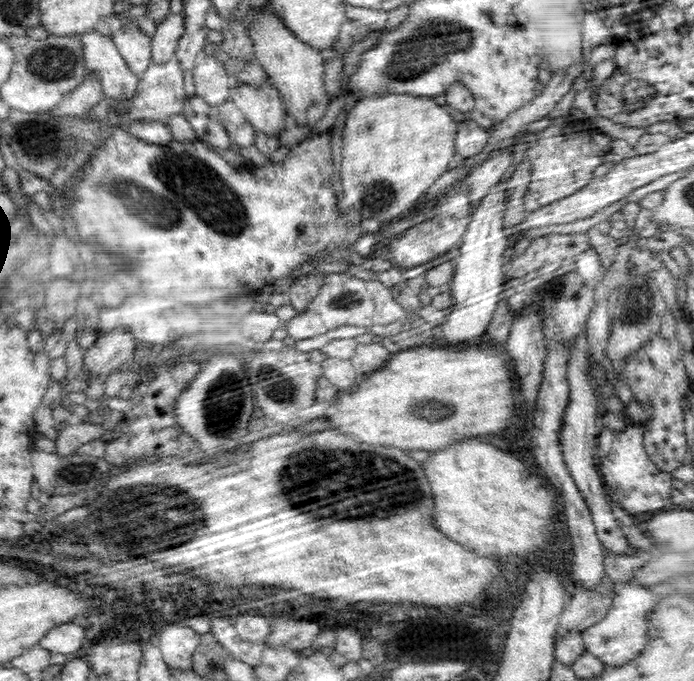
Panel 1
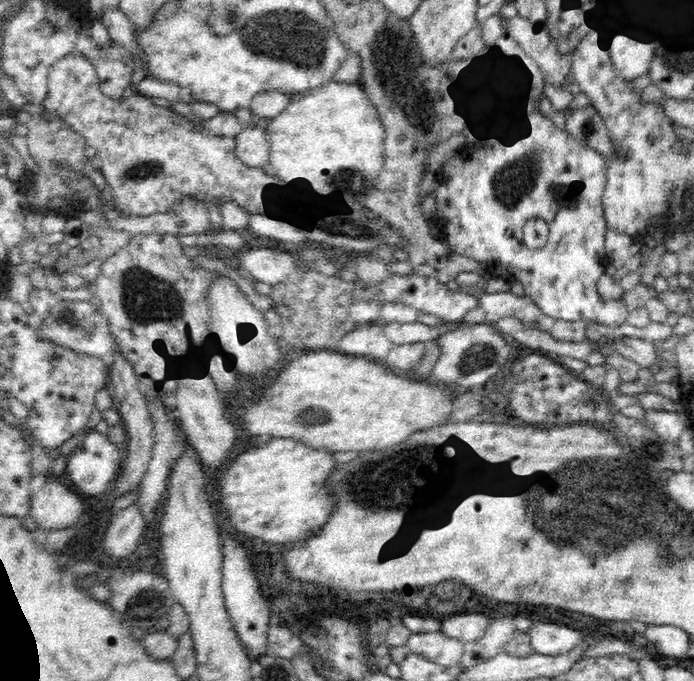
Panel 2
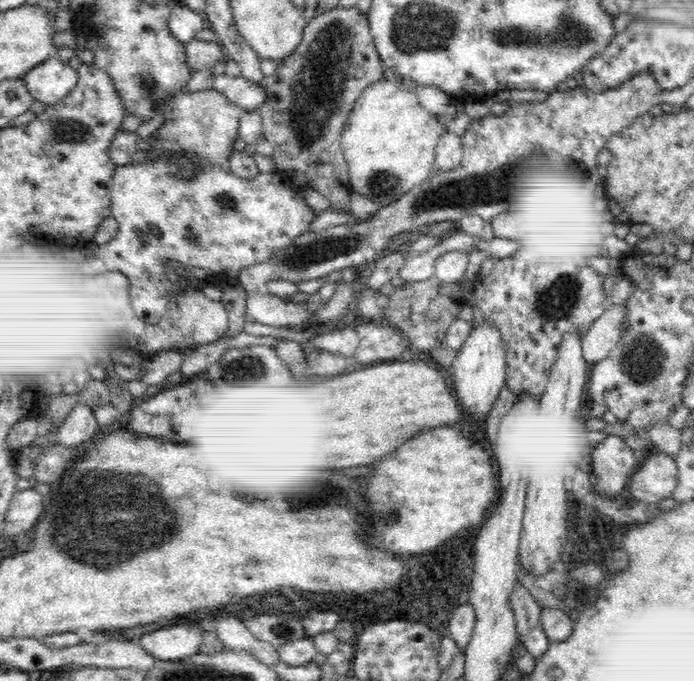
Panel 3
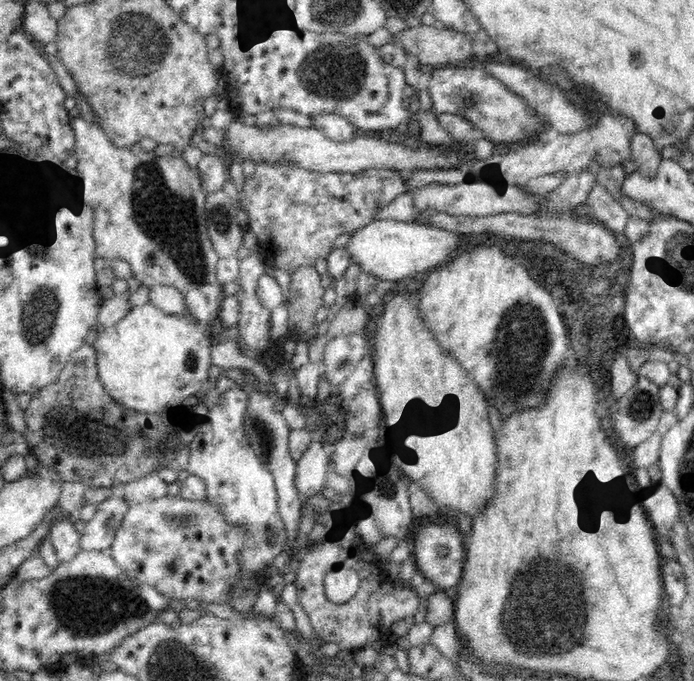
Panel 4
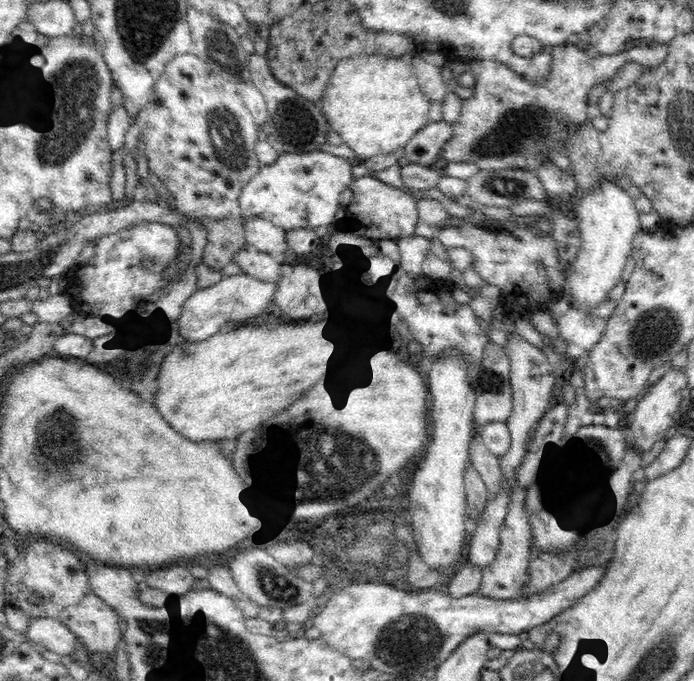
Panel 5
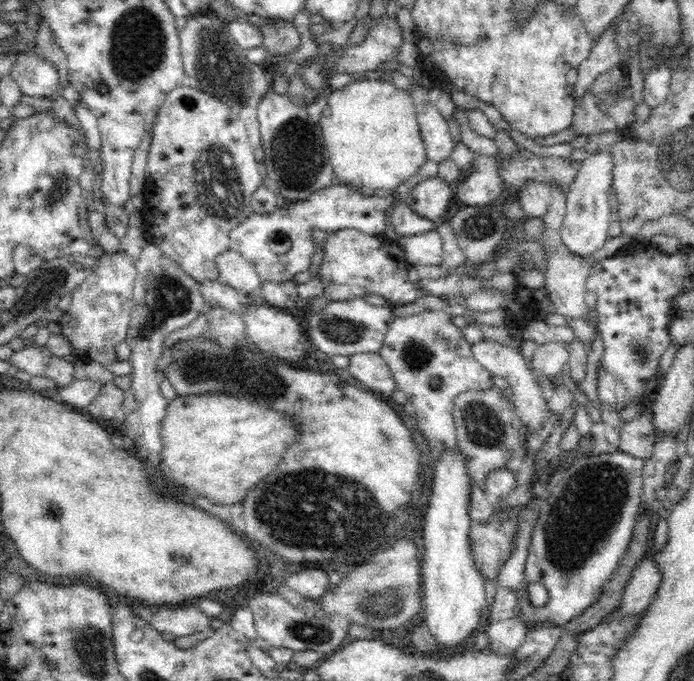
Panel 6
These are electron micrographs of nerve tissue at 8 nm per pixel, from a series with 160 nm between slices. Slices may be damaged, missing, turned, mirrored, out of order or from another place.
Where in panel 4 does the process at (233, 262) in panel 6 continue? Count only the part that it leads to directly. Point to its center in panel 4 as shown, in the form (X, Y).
(312, 468)

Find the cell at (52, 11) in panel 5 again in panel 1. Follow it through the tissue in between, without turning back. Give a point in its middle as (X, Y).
(101, 55)

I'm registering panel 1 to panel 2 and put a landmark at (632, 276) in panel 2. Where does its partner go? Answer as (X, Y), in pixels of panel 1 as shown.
(90, 285)

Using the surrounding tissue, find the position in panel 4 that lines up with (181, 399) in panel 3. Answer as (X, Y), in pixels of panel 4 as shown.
(419, 540)

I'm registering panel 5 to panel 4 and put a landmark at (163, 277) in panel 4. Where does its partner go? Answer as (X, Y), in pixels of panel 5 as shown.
(462, 121)

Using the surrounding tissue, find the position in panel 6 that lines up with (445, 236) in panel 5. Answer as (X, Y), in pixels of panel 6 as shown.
(445, 286)

